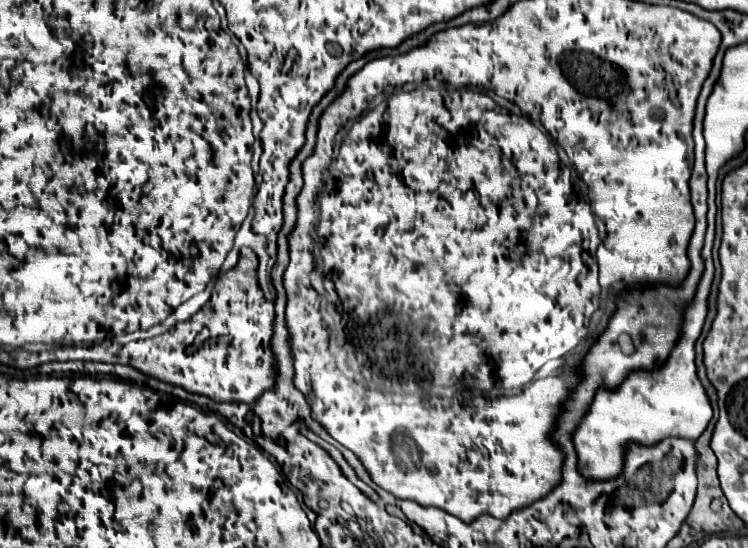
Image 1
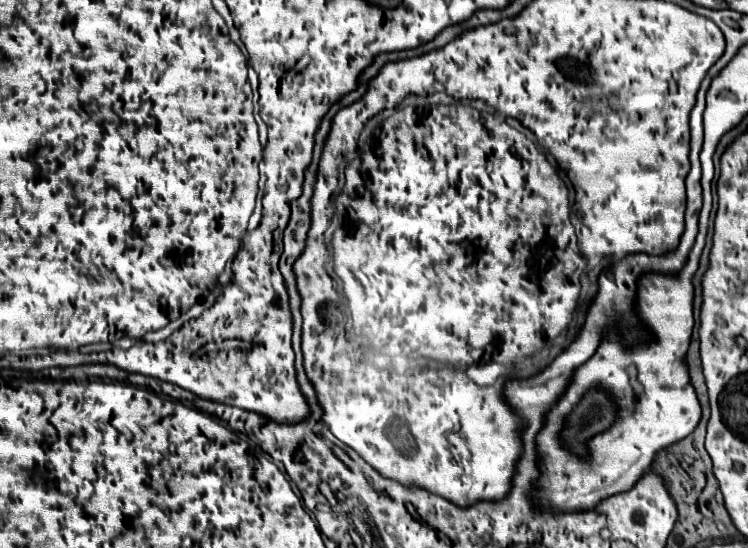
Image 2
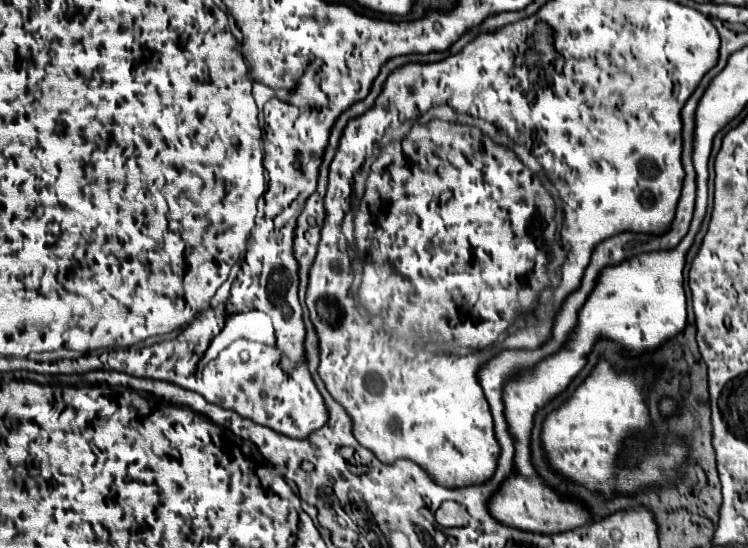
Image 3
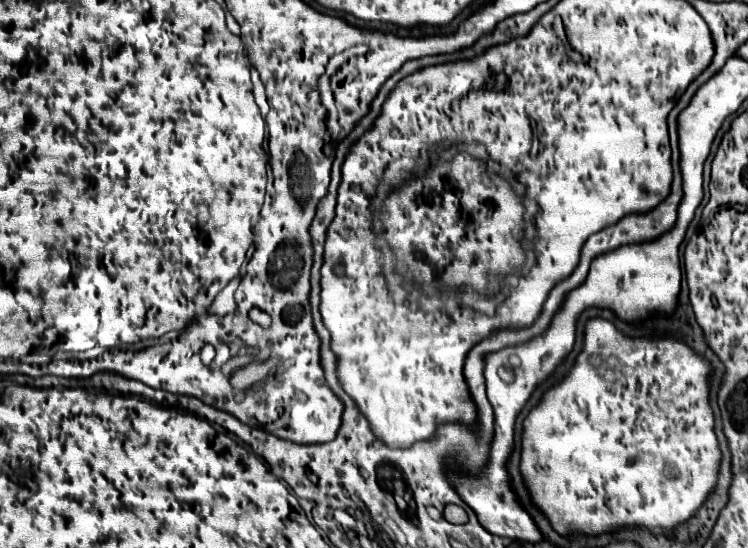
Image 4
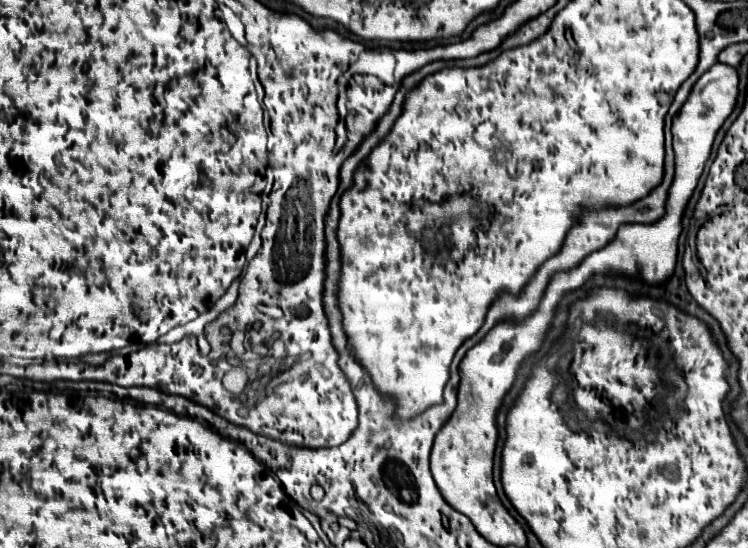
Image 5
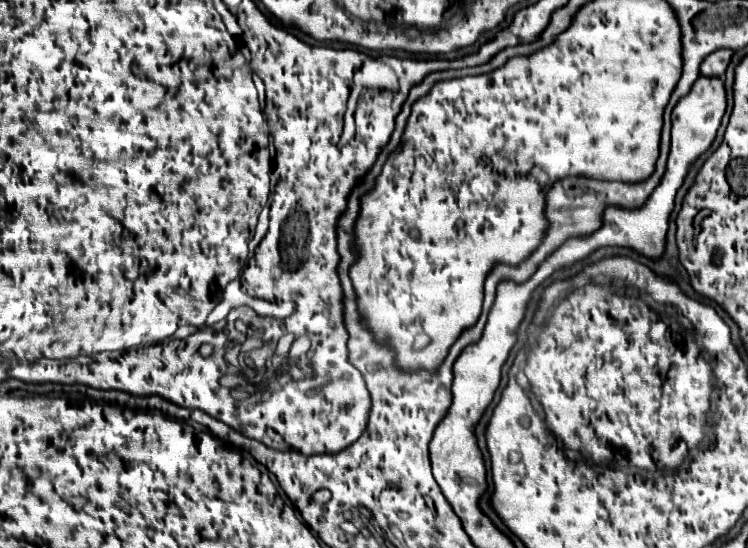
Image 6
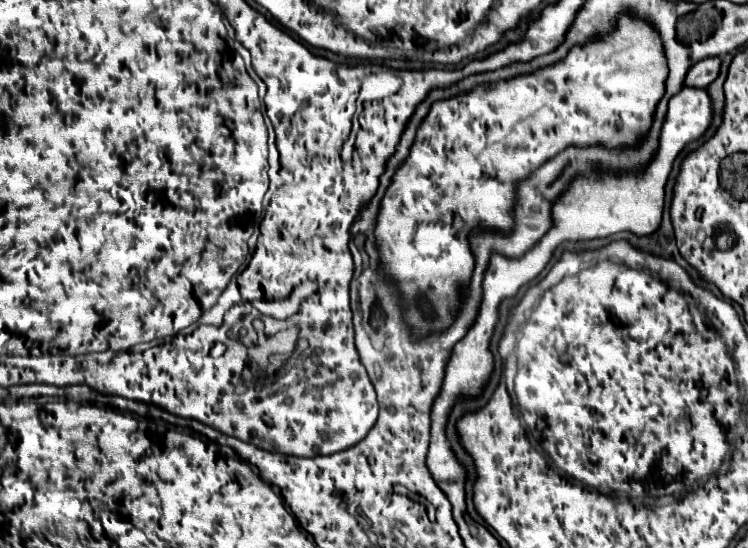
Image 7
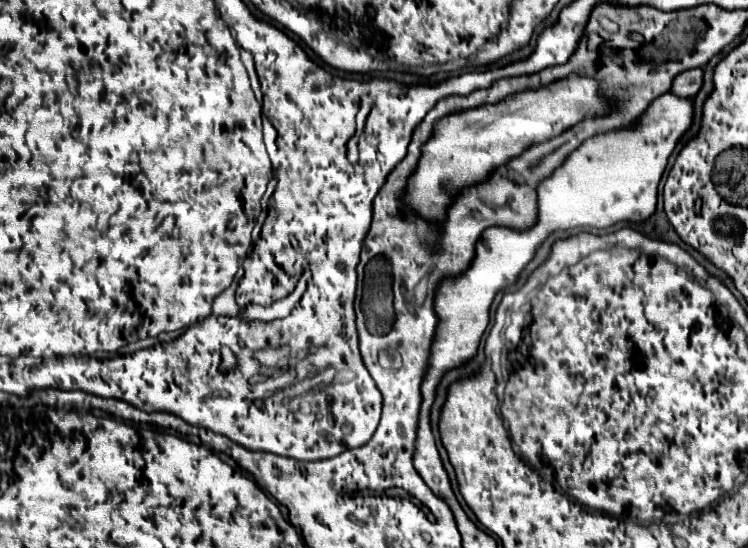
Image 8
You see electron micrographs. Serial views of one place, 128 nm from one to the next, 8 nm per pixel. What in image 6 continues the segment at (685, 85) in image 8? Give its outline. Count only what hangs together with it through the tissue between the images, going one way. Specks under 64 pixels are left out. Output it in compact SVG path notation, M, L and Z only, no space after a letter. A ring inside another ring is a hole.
M724 48L724 50L716 50L716 52L712 52L704 62L702 62L702 66L700 66L700 74L704 74L704 76L724 76L724 72L726 72L726 68L728 68L728 64L730 64L730 58L732 58L732 50L728 50L728 48Z

